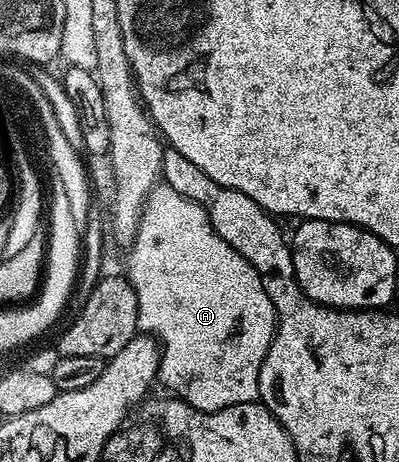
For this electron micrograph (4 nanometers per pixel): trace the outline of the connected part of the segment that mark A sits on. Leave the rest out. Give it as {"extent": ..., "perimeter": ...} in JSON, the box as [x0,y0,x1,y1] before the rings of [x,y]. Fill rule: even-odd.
{"extent":[126,182,276,412],"perimeter":[[[160,182],[153,188],[152,193],[146,198],[140,221],[136,227],[136,237],[133,238],[128,252],[128,272],[126,279],[132,284],[138,298],[138,329],[141,333],[155,336],[162,345],[160,349],[160,375],[159,383],[165,384],[169,393],[175,394],[179,399],[185,400],[192,408],[200,412],[217,412],[226,406],[238,406],[242,402],[253,402],[260,394],[260,371],[262,362],[266,358],[266,350],[270,350],[270,342],[276,333],[276,307],[270,302],[270,294],[266,294],[266,286],[262,286],[262,278],[258,278],[258,270],[234,250],[214,230],[206,210],[198,202],[188,200],[178,190],[169,184]]]}

